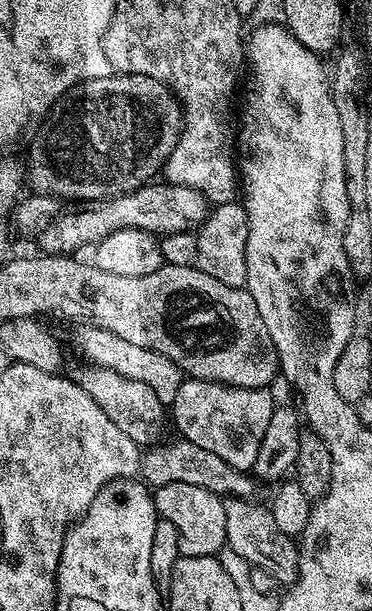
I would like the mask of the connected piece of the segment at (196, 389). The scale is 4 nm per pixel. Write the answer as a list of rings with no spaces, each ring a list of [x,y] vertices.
[[[184,378],[173,402],[175,427],[179,430],[176,432],[182,438],[193,441],[193,445],[201,445],[201,449],[217,453],[217,457],[239,471],[250,472],[257,461],[257,449],[261,449],[261,437],[265,437],[265,429],[269,429],[269,417],[273,417],[277,406],[277,400],[269,392],[261,387],[234,387],[231,383],[218,383],[214,379]]]

